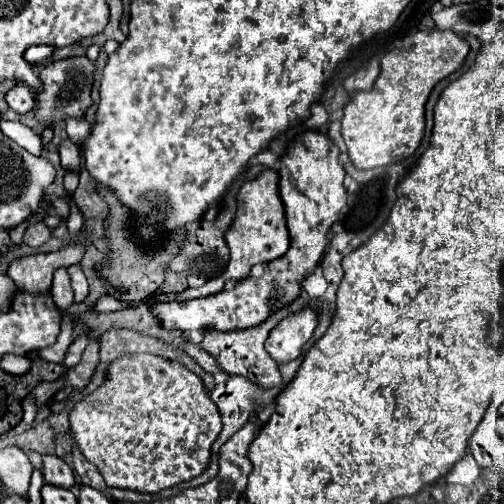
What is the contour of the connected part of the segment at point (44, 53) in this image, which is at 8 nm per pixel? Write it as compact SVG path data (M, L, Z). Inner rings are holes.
M38 45L38 47L30 47L26 51L26 59L30 63L40 63L40 61L46 61L52 53L54 53L54 47L52 45Z

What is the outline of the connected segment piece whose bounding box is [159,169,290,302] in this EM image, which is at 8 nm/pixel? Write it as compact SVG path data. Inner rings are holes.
M268 169L268 171L260 173L254 181L244 183L242 189L238 191L236 217L234 217L232 227L226 233L226 243L230 249L230 261L228 261L226 271L216 279L206 281L200 287L188 287L180 294L161 295L159 297L161 302L167 302L167 300L185 301L218 293L224 289L228 279L242 279L250 273L252 265L268 263L272 259L282 257L288 251L290 235L288 235L288 227L286 227L286 217L284 217L284 203L282 203L280 193L278 193L278 181L280 181L278 171Z

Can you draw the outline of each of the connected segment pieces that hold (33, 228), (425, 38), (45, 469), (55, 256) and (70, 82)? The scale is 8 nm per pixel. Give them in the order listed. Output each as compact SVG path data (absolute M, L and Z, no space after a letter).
M32 223L24 233L24 243L30 247L40 247L50 239L52 231L44 223Z
M430 29L430 31L416 31L406 35L398 47L390 49L382 57L382 71L370 91L358 91L350 99L350 103L344 107L344 117L342 117L342 137L348 147L350 161L354 163L356 169L372 169L372 167L382 167L382 165L392 165L398 163L402 157L412 155L424 137L424 105L430 97L430 91L438 81L454 73L458 67L462 67L466 55L470 51L470 45L458 37L452 31L440 31L440 29Z
M54 455L42 457L42 473L44 473L44 483L54 485L54 487L70 489L76 483L72 469L62 459L58 459Z
M70 245L56 253L38 253L14 261L8 275L14 279L16 287L26 293L46 293L52 285L52 273L60 267L70 267L80 263L84 255L82 245Z
M70 57L58 63L48 63L40 71L40 79L44 83L44 91L38 93L36 117L42 127L56 127L66 121L66 117L84 117L90 107L90 89L94 81L94 61L88 57Z

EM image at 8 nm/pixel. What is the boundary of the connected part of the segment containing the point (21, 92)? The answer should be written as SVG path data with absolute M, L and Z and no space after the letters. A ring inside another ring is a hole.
M14 85L8 93L6 93L6 101L10 105L10 109L18 111L18 113L28 113L34 109L36 105L36 97L34 91L24 87L24 85Z

